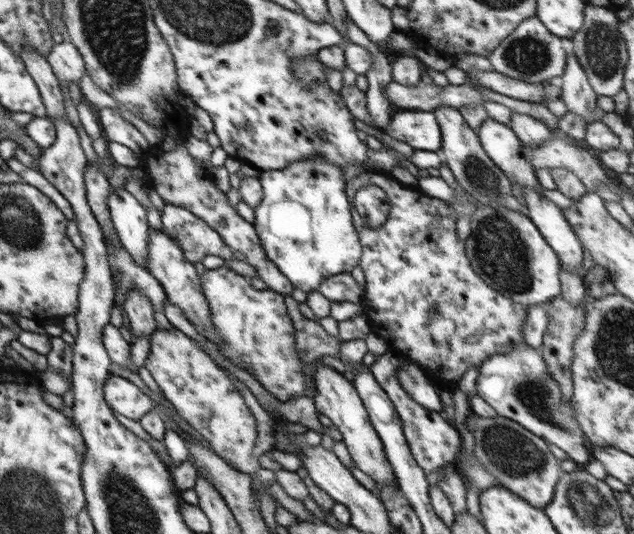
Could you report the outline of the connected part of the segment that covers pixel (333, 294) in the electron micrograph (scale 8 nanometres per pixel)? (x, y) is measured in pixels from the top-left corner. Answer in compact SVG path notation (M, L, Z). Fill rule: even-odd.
M342 272L325 278L319 285L318 291L331 302L353 302L362 304L364 287L358 285L351 273Z

